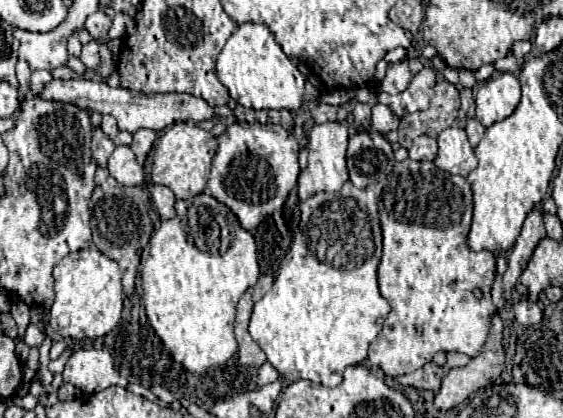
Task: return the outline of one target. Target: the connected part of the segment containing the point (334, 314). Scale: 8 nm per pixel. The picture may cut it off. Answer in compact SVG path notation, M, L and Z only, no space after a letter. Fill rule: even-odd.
M345 182L345 186L341 188L341 192L321 192L321 194L313 194L311 198L307 198L305 202L301 202L301 224L299 224L299 234L293 240L289 252L285 254L279 274L275 278L273 288L269 290L269 294L265 294L259 302L255 302L253 314L251 314L251 322L249 322L249 334L251 338L261 346L261 350L267 356L267 362L271 362L271 366L279 372L279 376L285 382L295 382L295 380L311 380L311 382L319 382L323 386L339 386L341 378L343 378L343 370L347 366L353 364L361 364L367 358L367 348L369 344L377 338L377 334L381 332L381 326L389 314L389 302L379 294L377 288L377 266L381 262L381 230L379 230L379 222L371 218L369 208L367 208L367 192L365 190L357 190L351 182Z

